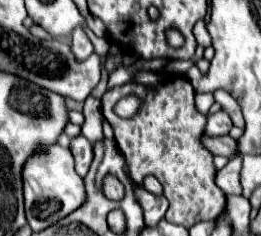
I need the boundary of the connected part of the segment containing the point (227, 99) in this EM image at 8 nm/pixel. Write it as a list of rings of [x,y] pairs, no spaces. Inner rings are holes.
[[[222,89],[216,90],[213,95],[215,101],[219,103],[221,108],[229,114],[233,125],[244,128],[245,120],[241,108],[238,102],[236,102],[236,99],[234,99],[230,93]]]

